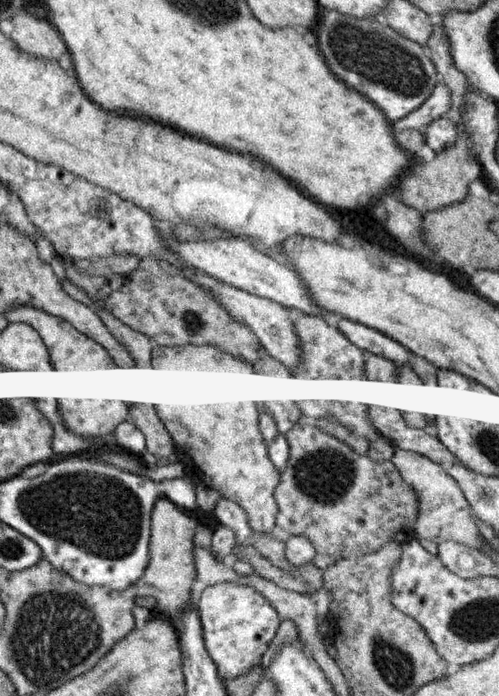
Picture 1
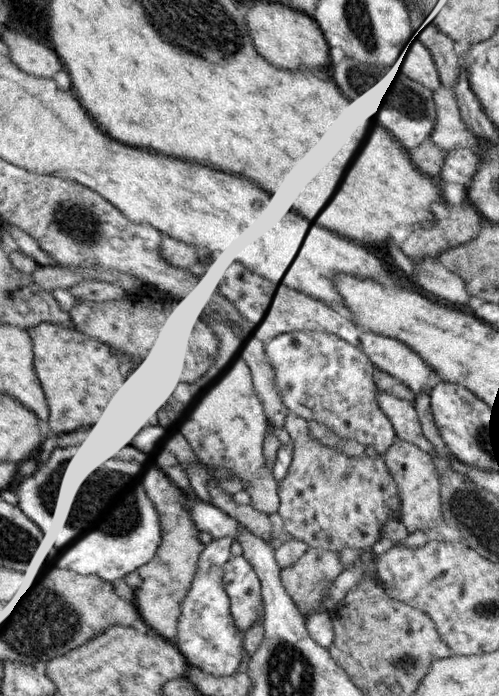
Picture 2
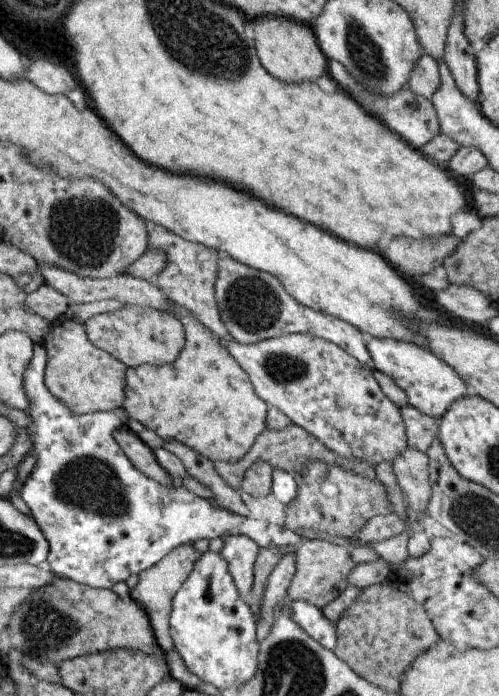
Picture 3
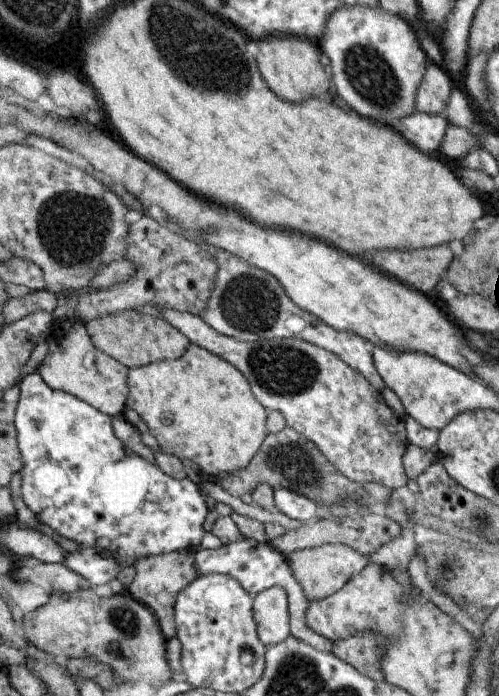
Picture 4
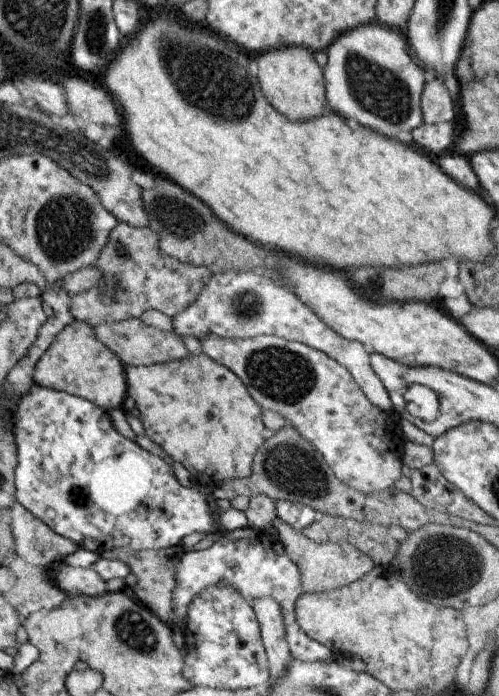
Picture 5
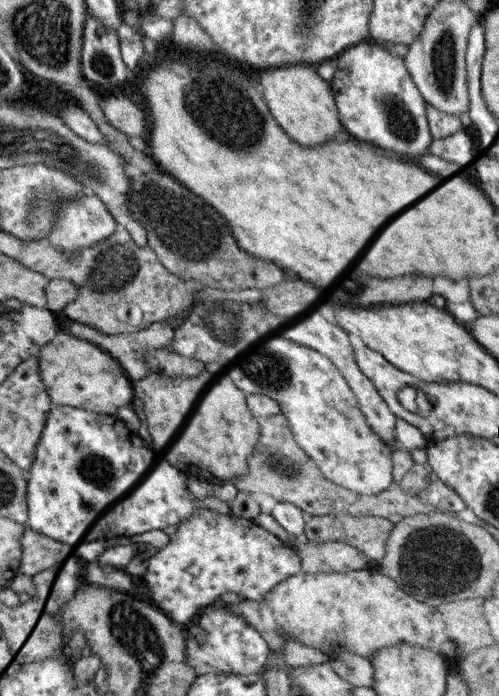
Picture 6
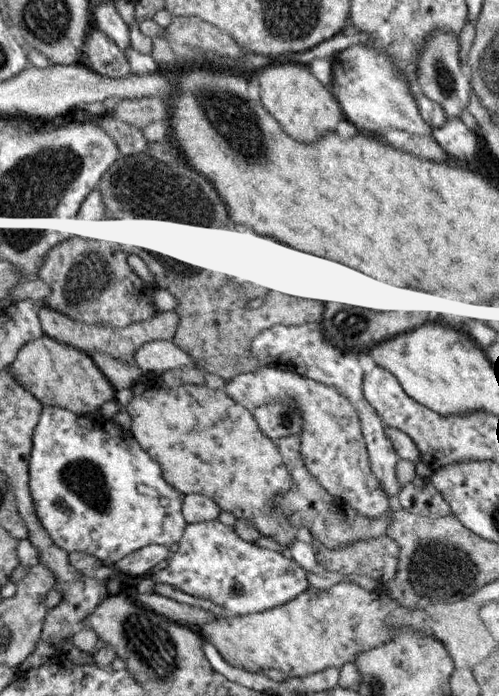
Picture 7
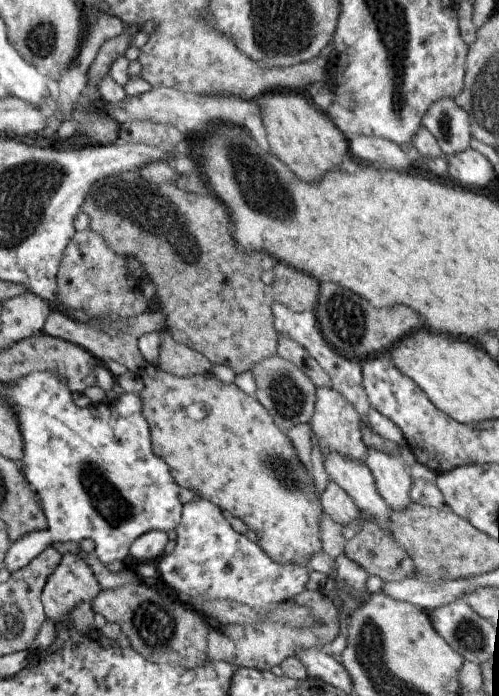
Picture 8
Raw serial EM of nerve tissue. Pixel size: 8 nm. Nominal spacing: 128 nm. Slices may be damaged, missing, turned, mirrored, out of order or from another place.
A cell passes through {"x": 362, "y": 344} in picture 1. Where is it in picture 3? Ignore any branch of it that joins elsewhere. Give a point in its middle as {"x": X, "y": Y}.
{"x": 431, "y": 386}

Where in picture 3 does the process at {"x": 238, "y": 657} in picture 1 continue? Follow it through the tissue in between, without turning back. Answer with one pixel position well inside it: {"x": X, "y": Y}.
{"x": 239, "y": 552}

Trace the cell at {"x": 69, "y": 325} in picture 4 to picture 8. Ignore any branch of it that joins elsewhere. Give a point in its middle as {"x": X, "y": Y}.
{"x": 41, "y": 353}

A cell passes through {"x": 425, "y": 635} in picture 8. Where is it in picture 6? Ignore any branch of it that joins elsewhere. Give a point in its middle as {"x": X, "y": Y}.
{"x": 409, "y": 679}

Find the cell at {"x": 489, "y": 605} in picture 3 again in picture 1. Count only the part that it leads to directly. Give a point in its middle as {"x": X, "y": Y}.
{"x": 466, "y": 619}

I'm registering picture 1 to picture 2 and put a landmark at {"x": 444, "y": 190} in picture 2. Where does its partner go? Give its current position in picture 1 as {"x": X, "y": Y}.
{"x": 440, "y": 164}

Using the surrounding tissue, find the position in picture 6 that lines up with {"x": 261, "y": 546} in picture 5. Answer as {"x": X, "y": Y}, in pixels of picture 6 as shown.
{"x": 252, "y": 538}

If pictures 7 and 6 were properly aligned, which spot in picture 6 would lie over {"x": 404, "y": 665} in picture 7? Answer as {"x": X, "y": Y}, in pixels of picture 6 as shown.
{"x": 402, "y": 654}

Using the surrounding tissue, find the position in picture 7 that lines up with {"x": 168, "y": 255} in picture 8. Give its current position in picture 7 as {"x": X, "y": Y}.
{"x": 166, "y": 270}

